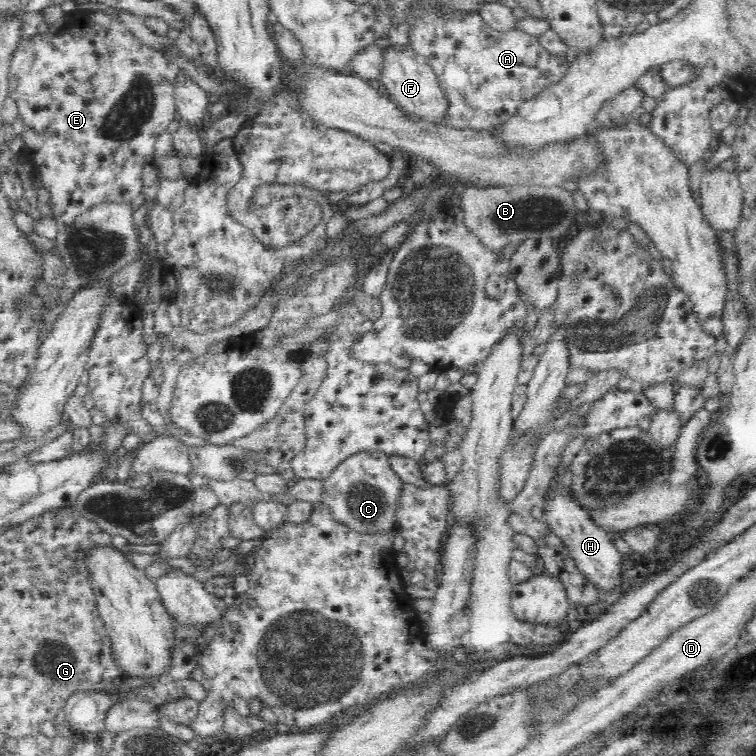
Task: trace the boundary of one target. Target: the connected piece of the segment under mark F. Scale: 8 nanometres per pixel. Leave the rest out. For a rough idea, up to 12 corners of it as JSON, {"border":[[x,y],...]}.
{"border":[[411,46],[384,49],[379,86],[410,117],[441,122],[449,100]]}

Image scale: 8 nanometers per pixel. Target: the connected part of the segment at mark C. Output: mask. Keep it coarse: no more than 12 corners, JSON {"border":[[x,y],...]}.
{"border":[[362,451],[318,502],[360,534],[395,534],[404,482],[390,456]]}

